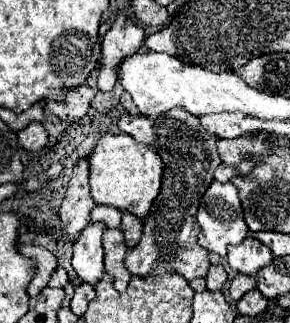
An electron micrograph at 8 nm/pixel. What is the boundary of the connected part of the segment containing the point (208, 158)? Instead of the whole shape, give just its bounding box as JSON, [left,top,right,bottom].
[118,108,222,282]

